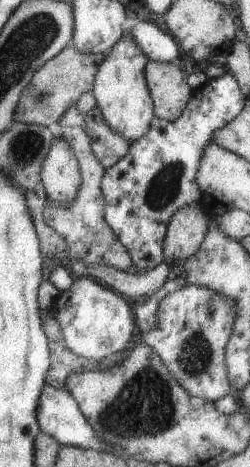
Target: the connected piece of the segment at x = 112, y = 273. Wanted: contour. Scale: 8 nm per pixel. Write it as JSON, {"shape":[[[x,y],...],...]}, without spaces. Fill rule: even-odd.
{"shape":[[[72,261],[71,272],[75,277],[92,277],[108,284],[122,296],[128,296],[132,300],[140,300],[154,294],[167,280],[168,271],[171,269],[164,261],[157,264],[149,271],[126,272],[112,267],[100,265],[85,265],[80,261]]]}

